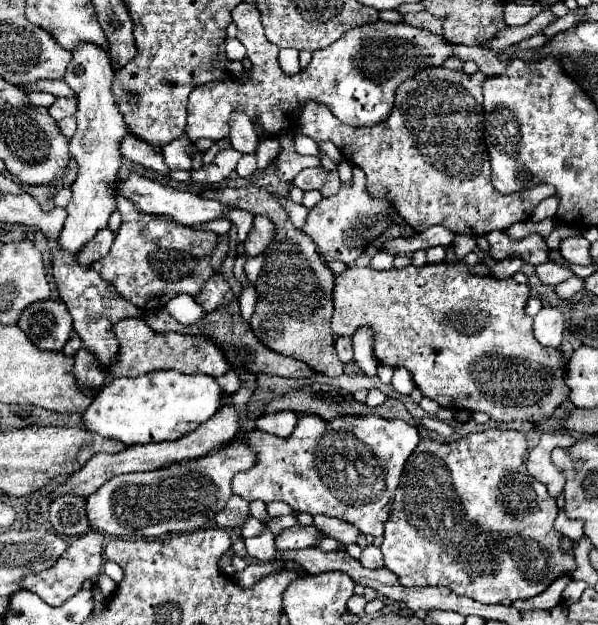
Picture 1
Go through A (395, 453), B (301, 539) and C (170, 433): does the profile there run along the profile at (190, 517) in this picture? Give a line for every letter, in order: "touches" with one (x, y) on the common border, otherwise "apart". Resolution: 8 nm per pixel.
A: touches (244, 470)
B: apart
C: apart

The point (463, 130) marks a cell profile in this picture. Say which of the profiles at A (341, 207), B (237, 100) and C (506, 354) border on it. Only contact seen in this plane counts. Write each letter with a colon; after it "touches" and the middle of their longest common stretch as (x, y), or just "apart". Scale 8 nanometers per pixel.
A: touches (369, 191)
B: touches (360, 126)
C: touches (466, 234)

